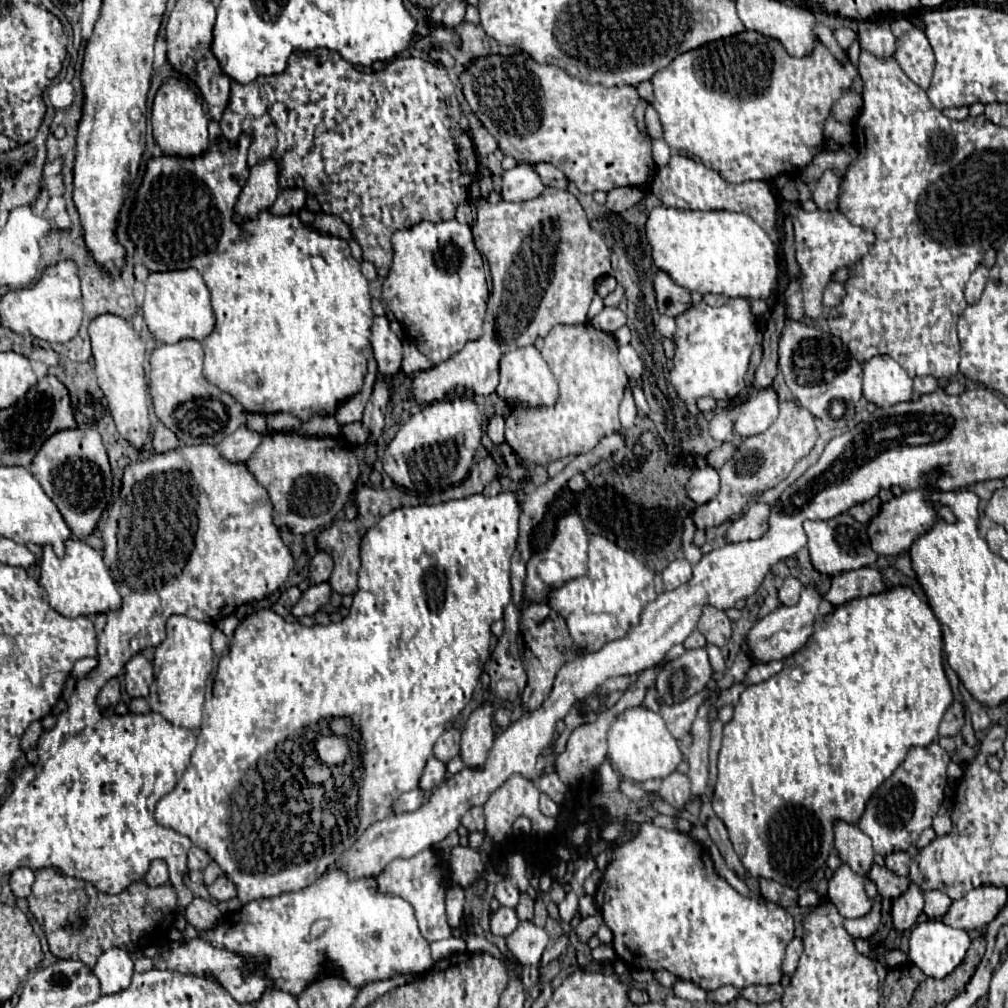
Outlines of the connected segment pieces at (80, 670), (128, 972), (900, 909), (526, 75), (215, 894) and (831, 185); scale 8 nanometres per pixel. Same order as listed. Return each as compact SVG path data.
M93 657L93 659L79 659L79 661L75 663L73 671L71 671L73 679L83 679L83 677L87 677L87 675L95 669L95 665L97 665L97 659L95 659L95 657Z
M109 949L99 955L95 967L95 977L101 983L101 993L111 995L127 989L133 975L133 961L125 949Z
M911 881L907 891L897 899L893 899L891 917L893 917L895 929L897 931L911 929L917 923L917 917L921 911L923 911L923 891L917 883Z
M523 53L513 57L489 55L475 59L473 65L463 71L461 85L471 111L495 137L505 155L531 165L551 163L561 169L581 193L611 191L613 187L625 185L645 189L645 185L653 179L653 171L657 171L651 159L651 137L643 137L633 119L633 109L639 103L639 93L635 87L603 87L583 83L569 77L563 69L555 65L539 65Z
M219 877L215 883L211 883L207 887L209 895L217 901L229 901L233 897L237 897L237 891L235 891L235 885L227 879L227 877Z
M833 171L823 173L823 177L817 181L813 191L813 201L817 209L823 211L837 209L837 187L839 187L839 177Z

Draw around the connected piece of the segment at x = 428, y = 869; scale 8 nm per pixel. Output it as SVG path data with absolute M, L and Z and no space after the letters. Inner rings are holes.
M425 849L411 859L393 859L385 867L385 871L377 877L377 883L379 891L401 895L415 907L419 929L427 941L439 941L451 937L451 927L445 917L445 891L447 885L451 885L451 879L447 879L447 865L433 849Z

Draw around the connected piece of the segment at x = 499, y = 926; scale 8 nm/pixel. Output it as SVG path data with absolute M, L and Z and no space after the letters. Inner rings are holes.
M499 907L499 909L491 915L491 933L493 933L493 935L507 937L509 933L515 931L517 925L519 925L519 919L517 919L515 909Z

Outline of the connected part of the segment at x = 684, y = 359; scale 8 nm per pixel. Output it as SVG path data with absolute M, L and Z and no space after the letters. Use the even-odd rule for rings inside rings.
M729 299L721 307L709 307L697 303L677 317L677 333L673 337L677 349L673 357L673 369L669 371L669 383L683 399L687 407L696 408L697 399L733 399L745 387L745 373L749 357L757 341L757 329L753 323L749 301Z

